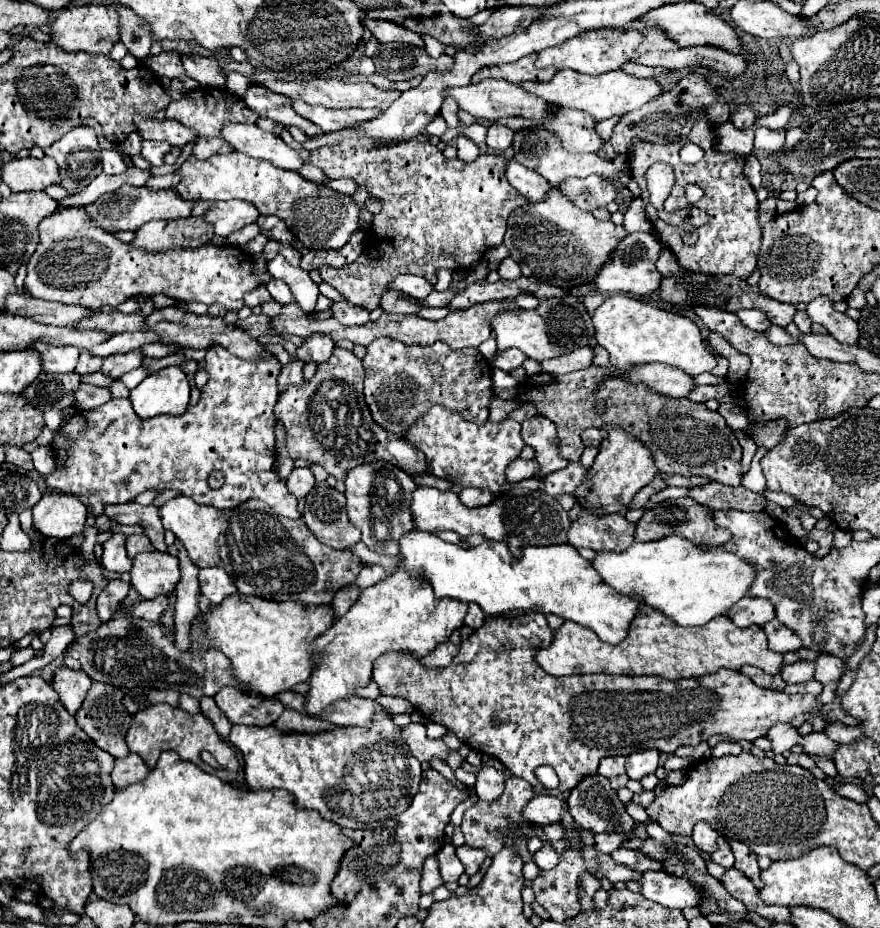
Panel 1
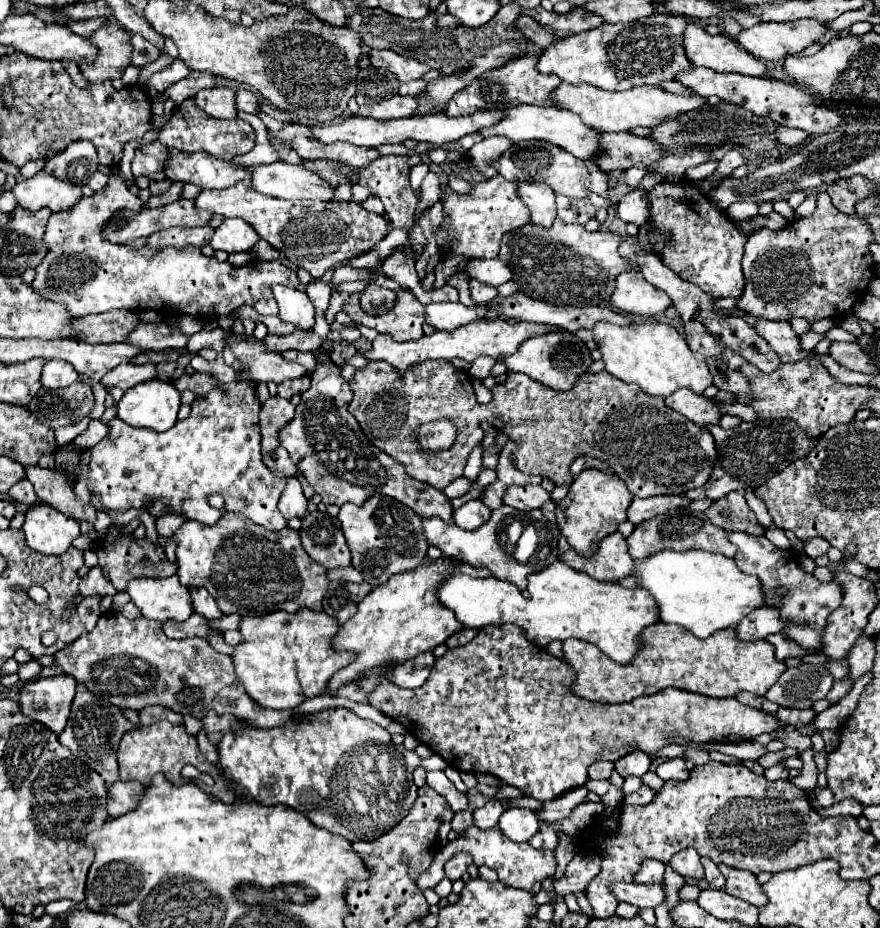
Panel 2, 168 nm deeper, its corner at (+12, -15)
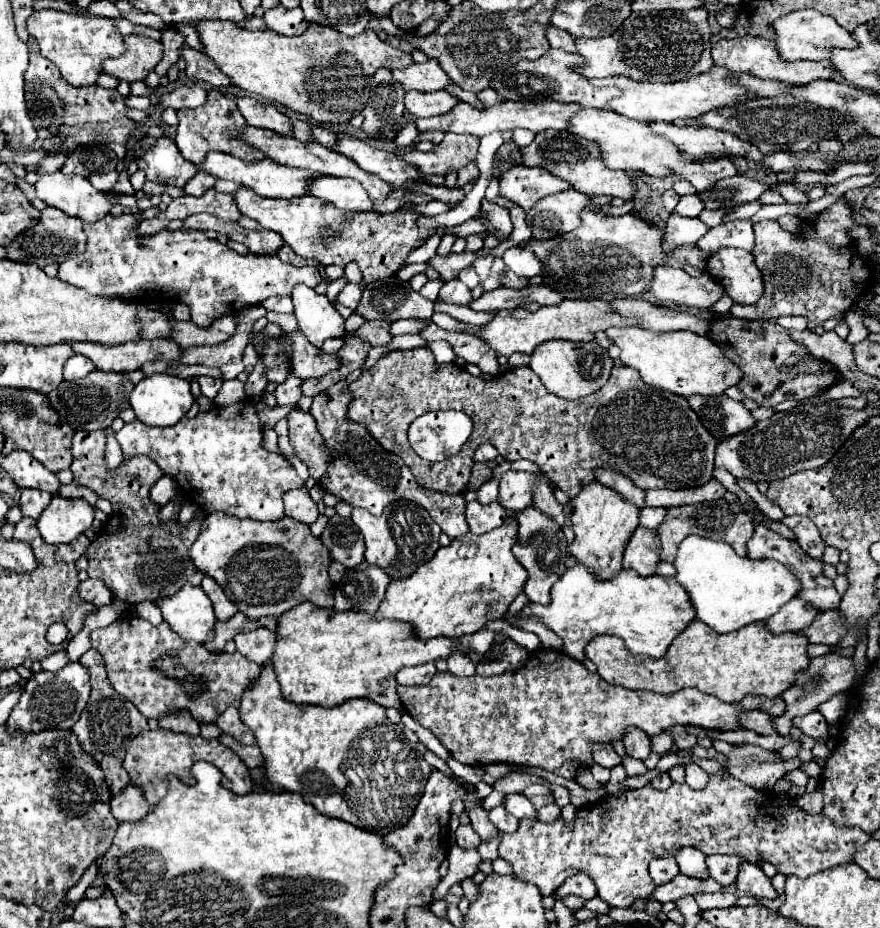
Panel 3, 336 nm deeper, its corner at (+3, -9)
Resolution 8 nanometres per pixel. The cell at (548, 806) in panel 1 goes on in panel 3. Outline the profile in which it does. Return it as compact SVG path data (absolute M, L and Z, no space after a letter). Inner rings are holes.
M506 795L502 805L516 819L524 819L524 817L534 817L536 815L536 809L532 807L532 803L524 795Z

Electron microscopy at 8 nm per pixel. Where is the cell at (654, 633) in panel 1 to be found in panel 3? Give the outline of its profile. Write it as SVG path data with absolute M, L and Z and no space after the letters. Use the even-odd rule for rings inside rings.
M694 619L670 645L668 653L664 659L652 659L652 657L634 657L632 653L626 651L626 645L622 643L620 637L610 637L610 635L600 635L594 637L588 647L586 655L590 661L596 663L598 675L606 679L610 685L622 685L624 689L646 689L662 695L676 693L684 687L694 687L698 691L704 691L708 695L718 697L724 703L738 703L744 695L764 695L768 699L780 697L792 683L796 681L796 673L804 671L810 663L810 657L806 653L808 639L800 633L784 633L784 635L774 635L766 629L764 623L750 623L738 631L718 635L712 631L708 625L702 621Z

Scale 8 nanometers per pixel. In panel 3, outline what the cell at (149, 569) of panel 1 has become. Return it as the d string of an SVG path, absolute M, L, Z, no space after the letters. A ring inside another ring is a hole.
M184 585L180 593L158 603L164 619L172 625L172 629L186 641L208 643L214 639L216 615L210 599L202 591L202 587Z

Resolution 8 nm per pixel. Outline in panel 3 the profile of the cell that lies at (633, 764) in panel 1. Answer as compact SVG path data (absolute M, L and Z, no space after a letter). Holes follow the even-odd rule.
M628 727L624 737L622 737L622 743L624 743L624 749L628 755L636 757L636 759L646 759L650 755L650 737L636 729L636 727Z

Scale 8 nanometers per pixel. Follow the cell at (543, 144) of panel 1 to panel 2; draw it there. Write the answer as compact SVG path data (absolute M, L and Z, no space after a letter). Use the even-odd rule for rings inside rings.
M525 141L525 143L511 145L499 159L499 175L503 175L507 181L545 183L555 193L567 197L585 197L587 193L597 193L601 197L607 197L607 175L601 169L597 169L591 161L575 159L571 153L551 143Z

